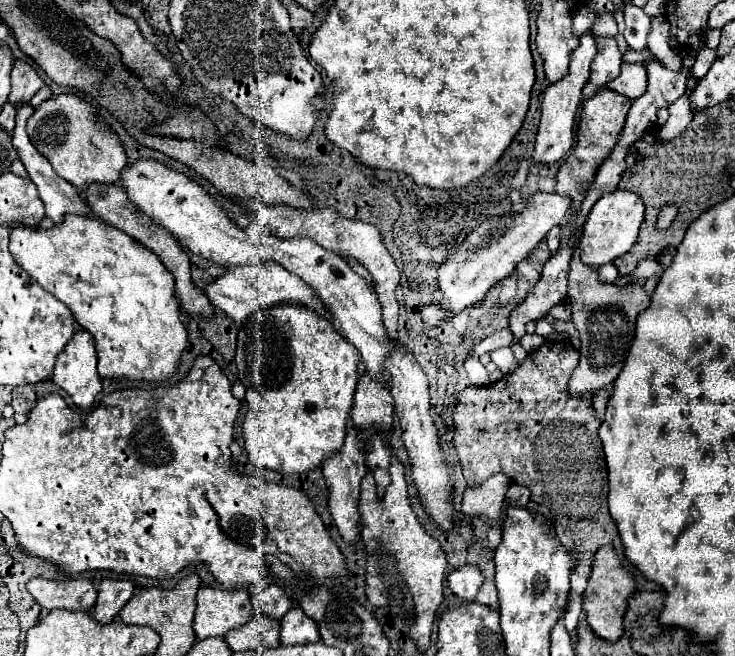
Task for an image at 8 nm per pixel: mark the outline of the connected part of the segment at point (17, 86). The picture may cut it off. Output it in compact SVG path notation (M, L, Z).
M16 61L12 69L12 91L8 95L8 103L22 105L30 103L30 99L44 87L44 81L38 77L36 69L26 61Z

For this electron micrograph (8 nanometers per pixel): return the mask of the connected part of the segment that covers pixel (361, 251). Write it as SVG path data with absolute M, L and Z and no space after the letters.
M252 201L250 211L252 211L252 215L260 215L260 219L264 219L264 227L272 235L278 235L280 239L308 237L314 243L318 243L320 247L324 247L332 253L338 253L342 259L356 261L364 269L368 269L368 273L374 281L374 291L376 291L378 301L382 305L382 321L384 321L386 331L390 333L388 337L392 337L394 341L398 339L398 303L396 303L396 297L394 297L394 289L400 283L400 273L398 273L398 267L396 267L392 255L386 251L386 247L380 239L380 231L374 225L340 217L336 213L336 209L320 207L320 205L310 209L310 211L286 209L286 205L276 205L276 207L268 209L268 205L260 205L260 203Z

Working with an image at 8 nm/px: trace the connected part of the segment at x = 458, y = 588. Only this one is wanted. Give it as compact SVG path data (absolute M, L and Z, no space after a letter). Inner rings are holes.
M464 565L464 567L456 569L456 571L452 571L452 573L446 577L446 581L448 581L450 591L452 591L456 597L460 597L460 599L464 599L464 601L474 601L476 595L478 595L480 585L484 583L484 577L482 577L482 573L478 571L478 567L474 567L474 565Z

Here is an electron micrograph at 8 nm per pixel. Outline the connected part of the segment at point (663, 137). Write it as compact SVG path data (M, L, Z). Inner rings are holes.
M696 79L690 81L690 83L688 83L688 91L686 91L676 103L672 103L672 105L668 107L670 119L668 119L662 127L658 127L658 135L656 135L656 141L658 141L658 143L660 143L660 141L662 141L662 143L672 141L672 139L692 121L690 107L688 107L688 93L694 89L694 85L696 85Z

